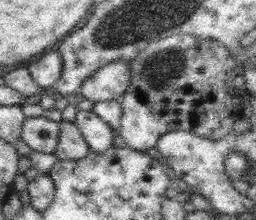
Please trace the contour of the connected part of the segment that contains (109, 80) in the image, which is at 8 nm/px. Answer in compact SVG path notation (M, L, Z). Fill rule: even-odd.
M119 60L99 68L81 84L78 92L83 99L99 103L119 99L129 88L129 82L131 82L129 62Z

